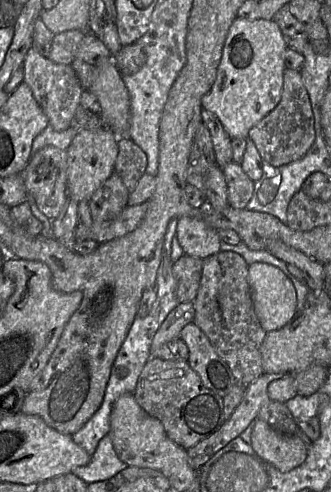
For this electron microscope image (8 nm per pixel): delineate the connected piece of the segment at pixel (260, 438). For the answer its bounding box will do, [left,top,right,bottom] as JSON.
[251,419,309,472]

